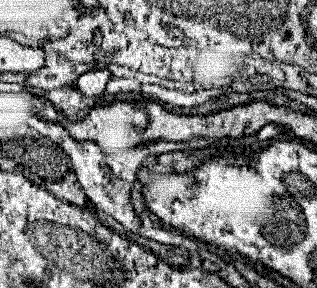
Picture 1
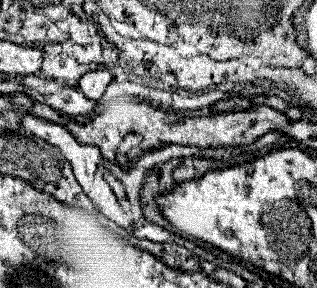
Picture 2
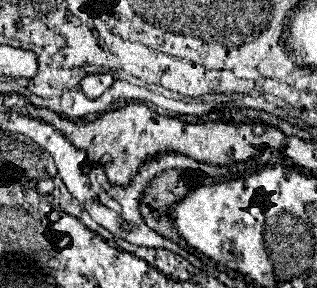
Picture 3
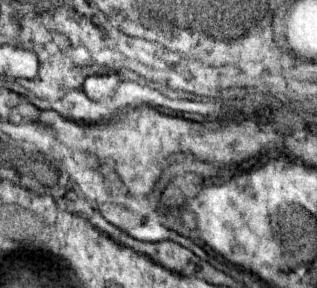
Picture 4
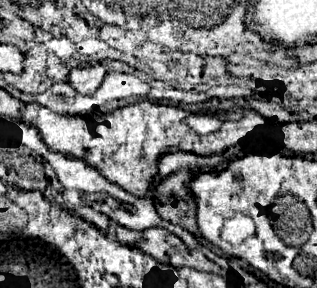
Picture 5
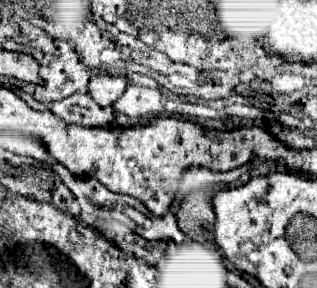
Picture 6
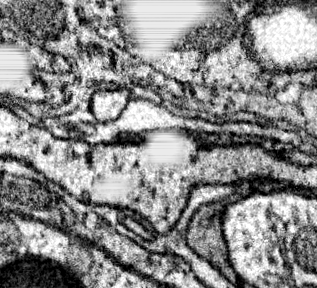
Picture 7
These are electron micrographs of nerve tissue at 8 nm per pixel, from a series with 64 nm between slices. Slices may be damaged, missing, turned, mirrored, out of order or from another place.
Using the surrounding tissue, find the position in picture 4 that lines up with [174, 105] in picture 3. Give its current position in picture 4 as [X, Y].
[179, 103]

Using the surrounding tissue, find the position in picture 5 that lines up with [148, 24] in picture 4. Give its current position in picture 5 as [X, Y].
[130, 13]

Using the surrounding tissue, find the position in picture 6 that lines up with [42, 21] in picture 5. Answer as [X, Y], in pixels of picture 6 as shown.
[60, 29]

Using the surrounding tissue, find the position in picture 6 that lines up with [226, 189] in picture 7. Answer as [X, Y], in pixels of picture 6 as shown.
[225, 178]

